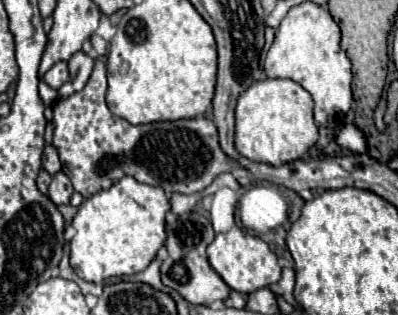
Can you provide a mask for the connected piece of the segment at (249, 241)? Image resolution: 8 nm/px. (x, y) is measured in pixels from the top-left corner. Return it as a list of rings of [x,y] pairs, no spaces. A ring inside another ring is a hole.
[[[232,226],[224,234],[216,234],[214,242],[208,246],[208,262],[232,290],[242,294],[250,294],[274,284],[280,280],[282,274],[276,262],[276,254],[268,248],[268,244],[262,238],[248,234],[238,226]]]

